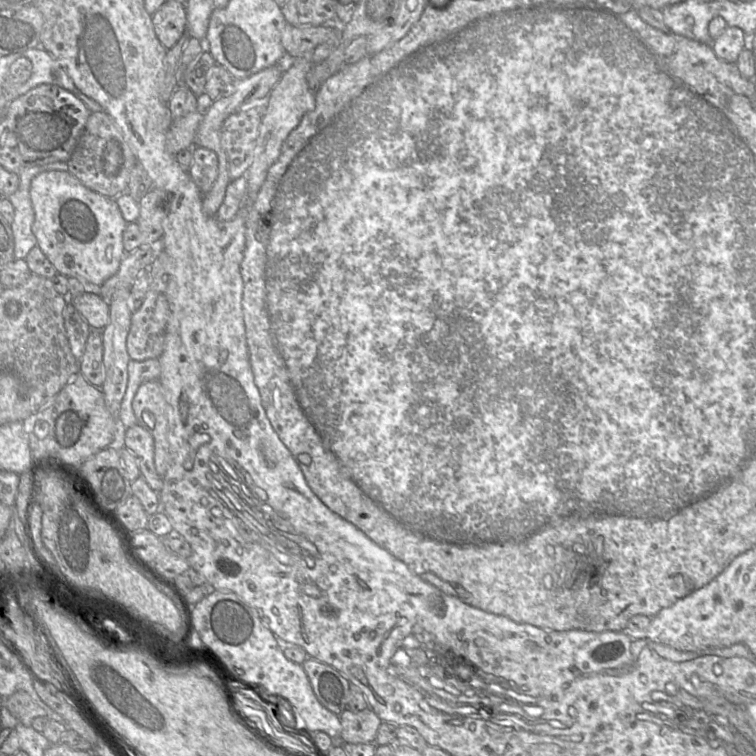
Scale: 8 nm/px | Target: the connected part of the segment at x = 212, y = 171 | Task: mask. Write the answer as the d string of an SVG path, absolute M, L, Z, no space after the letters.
M193 147L193 162L188 173L203 194L211 190L218 176L218 167L218 156L214 151Z

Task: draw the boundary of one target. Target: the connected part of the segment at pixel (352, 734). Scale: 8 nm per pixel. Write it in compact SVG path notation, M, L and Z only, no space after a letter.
M347 708L339 715L341 723L340 739L343 743L374 743L382 721L370 709L352 712Z

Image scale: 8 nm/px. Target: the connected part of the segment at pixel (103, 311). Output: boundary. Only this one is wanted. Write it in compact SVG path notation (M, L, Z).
M99 288L76 297L67 297L91 329L102 331L109 322L108 301L99 294Z

